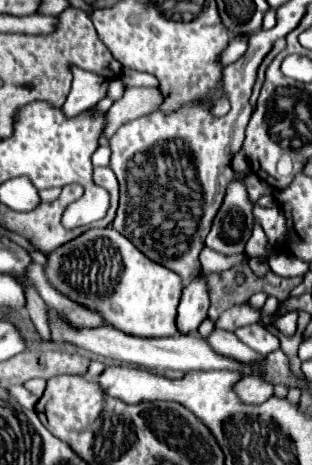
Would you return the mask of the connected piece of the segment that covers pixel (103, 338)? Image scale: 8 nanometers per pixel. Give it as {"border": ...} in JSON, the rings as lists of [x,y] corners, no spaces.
{"border":[[[48,310],[48,322],[50,322],[50,330],[52,330],[54,338],[60,338],[60,342],[74,344],[78,348],[84,348],[88,352],[94,352],[98,356],[112,358],[112,360],[118,360],[118,362],[128,362],[128,364],[146,366],[146,368],[154,368],[154,370],[182,370],[182,372],[190,372],[190,370],[244,368],[244,376],[252,372],[248,364],[242,364],[242,362],[238,362],[234,358],[216,354],[196,334],[188,334],[188,336],[180,336],[178,334],[178,336],[170,336],[170,338],[146,338],[144,340],[144,338],[138,338],[138,336],[128,336],[128,334],[116,330],[114,326],[106,326],[106,324],[98,326],[98,328],[76,328],[54,310]]]}

